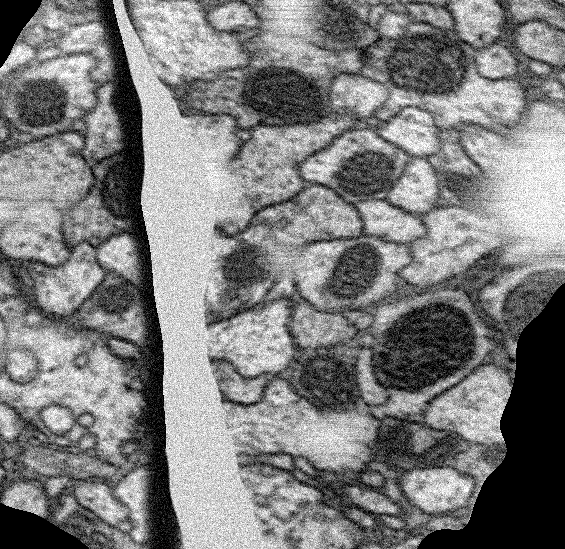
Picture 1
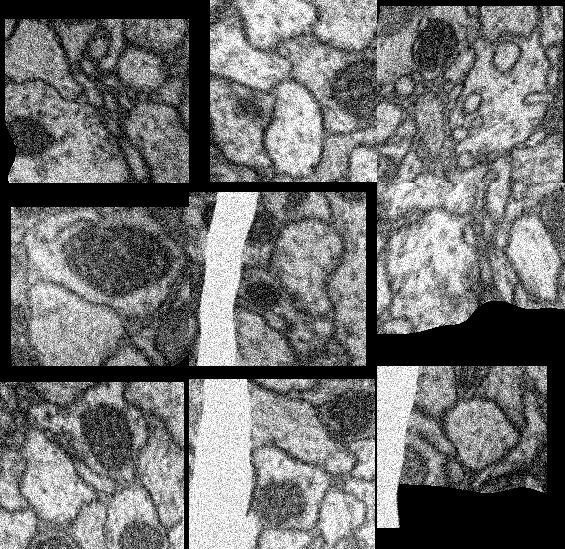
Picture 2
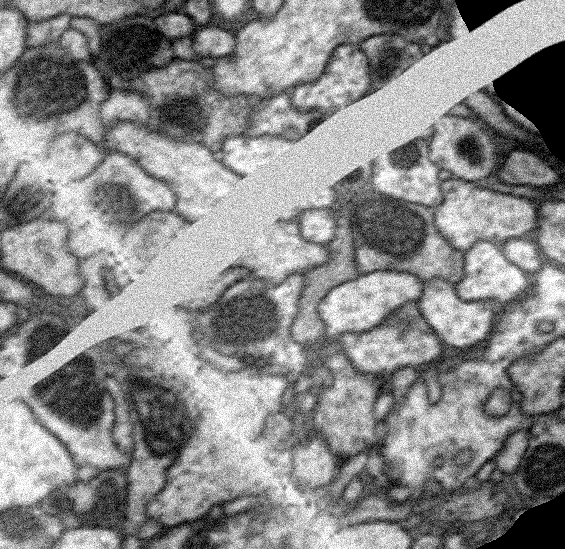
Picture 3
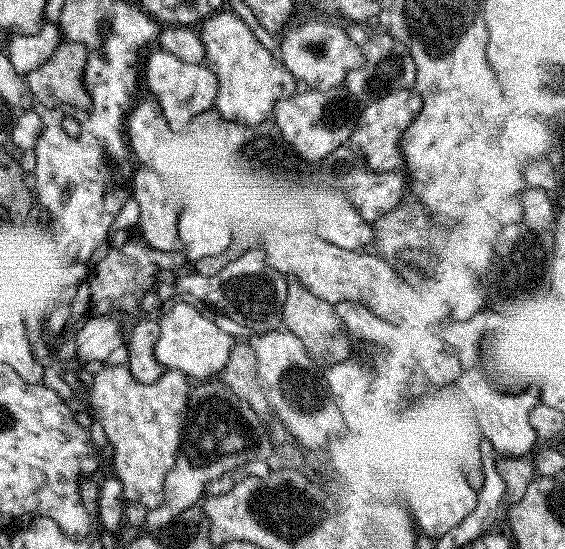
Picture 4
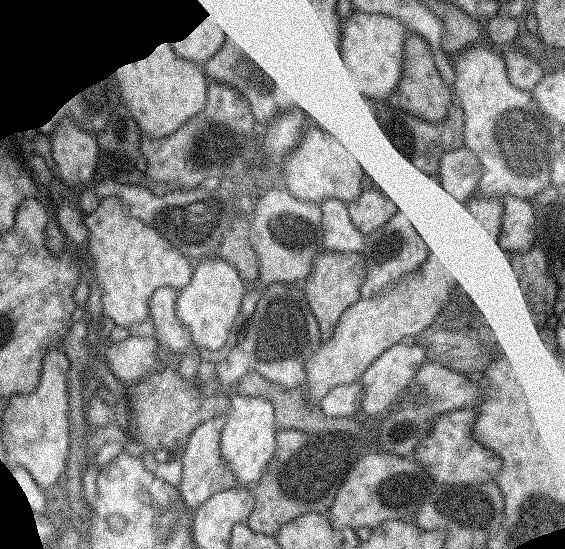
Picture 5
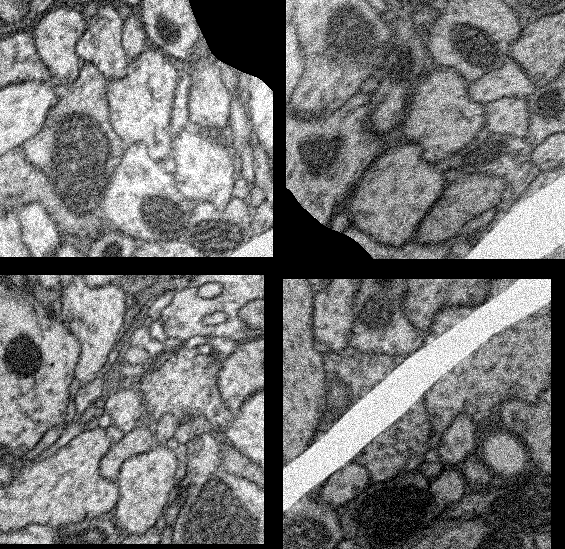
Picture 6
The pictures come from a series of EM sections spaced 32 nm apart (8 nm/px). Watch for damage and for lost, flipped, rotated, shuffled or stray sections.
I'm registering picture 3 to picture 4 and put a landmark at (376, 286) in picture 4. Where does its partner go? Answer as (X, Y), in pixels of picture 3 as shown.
(176, 160)

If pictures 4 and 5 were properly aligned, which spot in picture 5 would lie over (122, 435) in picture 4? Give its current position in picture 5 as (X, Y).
(110, 264)

